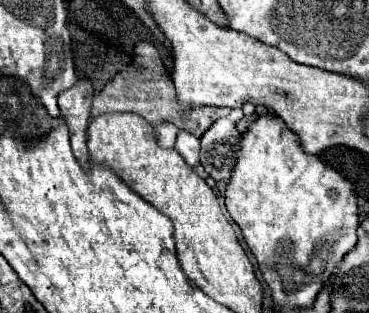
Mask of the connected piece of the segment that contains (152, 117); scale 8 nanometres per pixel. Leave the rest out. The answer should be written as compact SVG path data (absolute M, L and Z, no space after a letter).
M137 42L135 44L135 56L133 62L121 70L95 98L93 98L93 110L91 114L105 114L105 112L137 112L143 116L151 126L171 122L181 130L191 132L193 136L201 138L203 132L217 120L227 116L229 108L213 108L213 106L193 106L187 108L179 104L175 96L175 86L171 82L169 72L165 70L161 56L153 42Z

